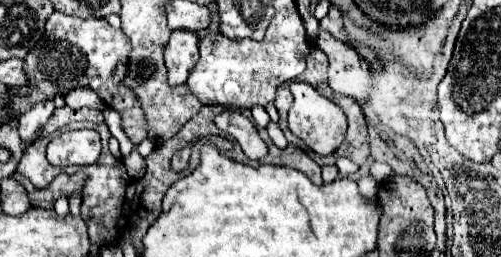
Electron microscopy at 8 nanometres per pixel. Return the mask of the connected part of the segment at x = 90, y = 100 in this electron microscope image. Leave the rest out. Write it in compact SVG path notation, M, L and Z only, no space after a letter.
M75 88L75 90L71 90L71 92L67 92L65 94L65 104L69 106L69 108L73 108L73 110L79 110L79 108L103 108L103 102L101 102L101 98L95 94L95 92L91 92L89 88Z

